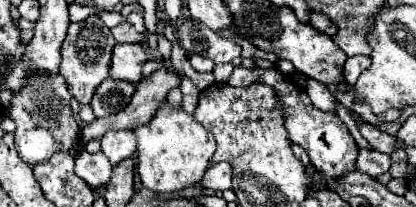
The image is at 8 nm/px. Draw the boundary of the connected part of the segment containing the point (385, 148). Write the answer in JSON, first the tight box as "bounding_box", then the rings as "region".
{"bounding_box":[357,122,395,154],"region":[[[357,122],[359,126],[359,132],[361,136],[379,152],[385,152],[385,154],[391,154],[393,152],[393,146],[395,146],[395,136],[389,136],[387,132],[379,130],[377,126],[369,124],[369,122]]]}

